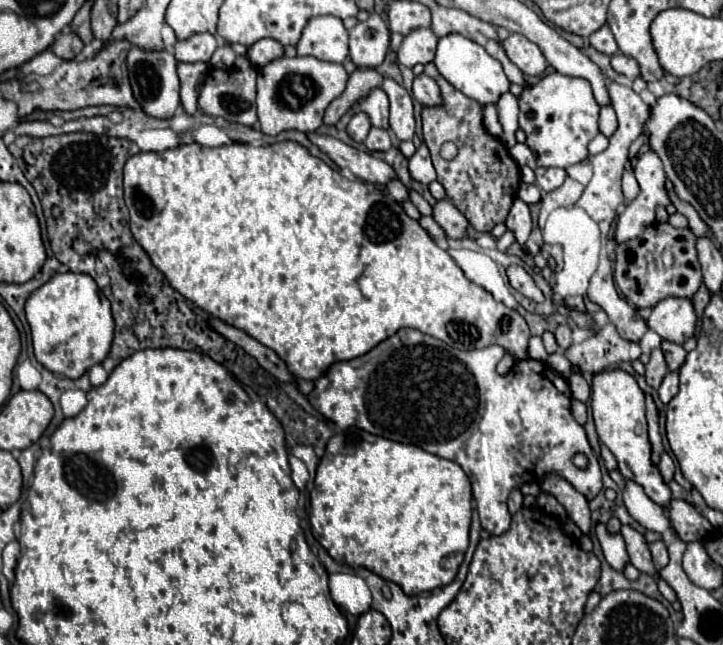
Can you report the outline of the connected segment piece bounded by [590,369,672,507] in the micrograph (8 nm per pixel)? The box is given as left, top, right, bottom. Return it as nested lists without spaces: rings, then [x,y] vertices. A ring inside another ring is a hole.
[[[622,369],[594,373],[590,407],[592,407],[598,437],[616,457],[620,473],[626,479],[640,483],[652,501],[666,507],[666,503],[670,503],[672,499],[672,493],[670,493],[670,487],[662,481],[660,471],[652,467],[652,461],[650,461],[652,447],[650,447],[648,431],[646,431],[648,429],[646,427],[646,403],[644,403],[644,393],[638,387],[636,379]]]

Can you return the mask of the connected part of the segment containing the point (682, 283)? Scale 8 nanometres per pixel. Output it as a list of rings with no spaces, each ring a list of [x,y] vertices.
[[[652,223],[646,231],[630,241],[616,245],[614,281],[620,293],[638,309],[654,307],[666,297],[692,297],[700,283],[700,263],[696,253],[696,237],[690,229],[674,229],[670,223]]]

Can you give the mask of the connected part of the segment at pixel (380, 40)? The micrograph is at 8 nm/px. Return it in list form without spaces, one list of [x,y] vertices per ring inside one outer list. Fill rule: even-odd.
[[[376,13],[350,31],[350,59],[356,67],[378,67],[386,57],[388,45],[388,25]]]

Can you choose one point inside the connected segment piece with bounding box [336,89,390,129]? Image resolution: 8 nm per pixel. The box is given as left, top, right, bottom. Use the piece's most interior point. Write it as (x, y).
(375, 103)

